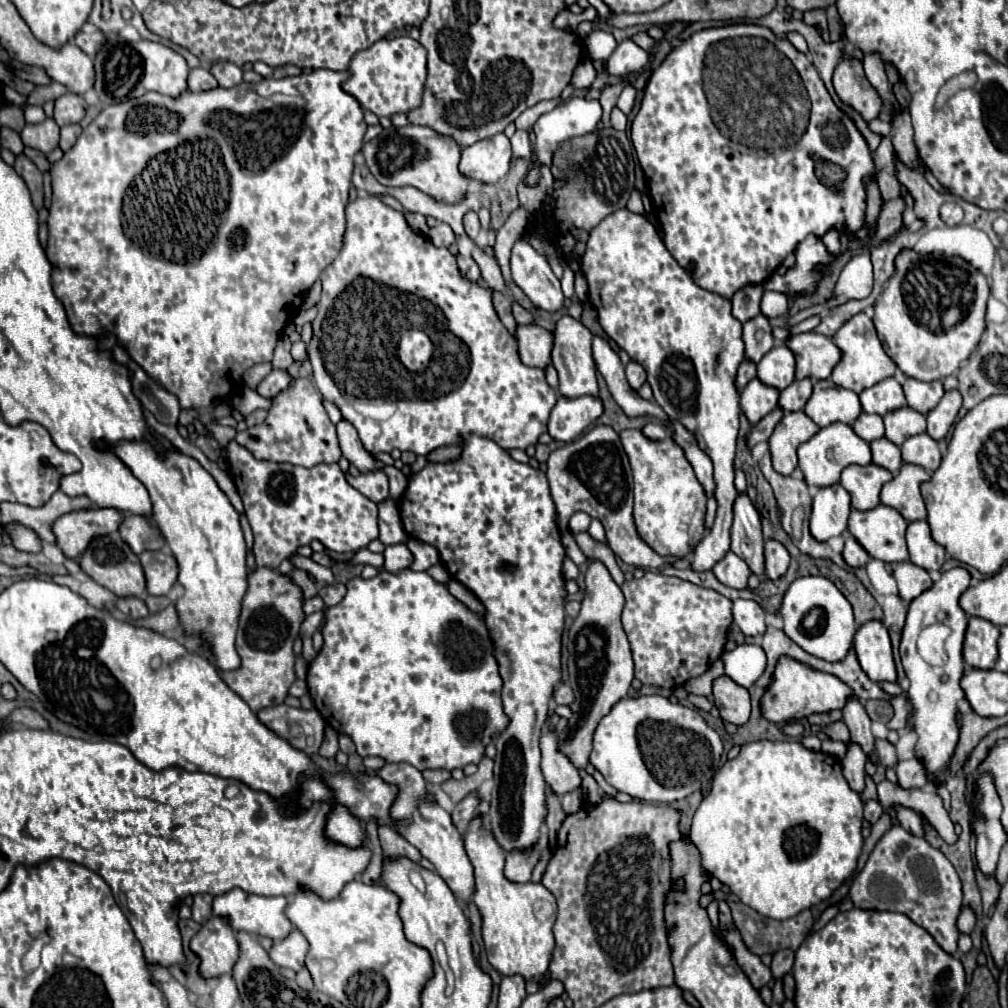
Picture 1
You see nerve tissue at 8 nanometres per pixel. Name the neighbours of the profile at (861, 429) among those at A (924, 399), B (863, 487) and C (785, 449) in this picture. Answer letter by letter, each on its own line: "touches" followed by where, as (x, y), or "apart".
A: apart
B: apart
C: apart

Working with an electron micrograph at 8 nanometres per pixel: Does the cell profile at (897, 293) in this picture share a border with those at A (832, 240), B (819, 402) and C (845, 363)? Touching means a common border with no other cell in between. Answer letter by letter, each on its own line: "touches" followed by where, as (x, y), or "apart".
A: apart
B: apart
C: touches (881, 344)

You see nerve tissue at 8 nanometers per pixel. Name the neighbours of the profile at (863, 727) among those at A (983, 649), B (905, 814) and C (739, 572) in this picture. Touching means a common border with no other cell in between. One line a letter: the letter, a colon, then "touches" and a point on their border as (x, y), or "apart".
A: apart
B: apart
C: apart

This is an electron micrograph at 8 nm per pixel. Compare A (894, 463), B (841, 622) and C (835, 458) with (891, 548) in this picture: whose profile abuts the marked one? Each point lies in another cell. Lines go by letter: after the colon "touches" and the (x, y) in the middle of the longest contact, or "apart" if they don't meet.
A: apart
B: apart
C: apart

